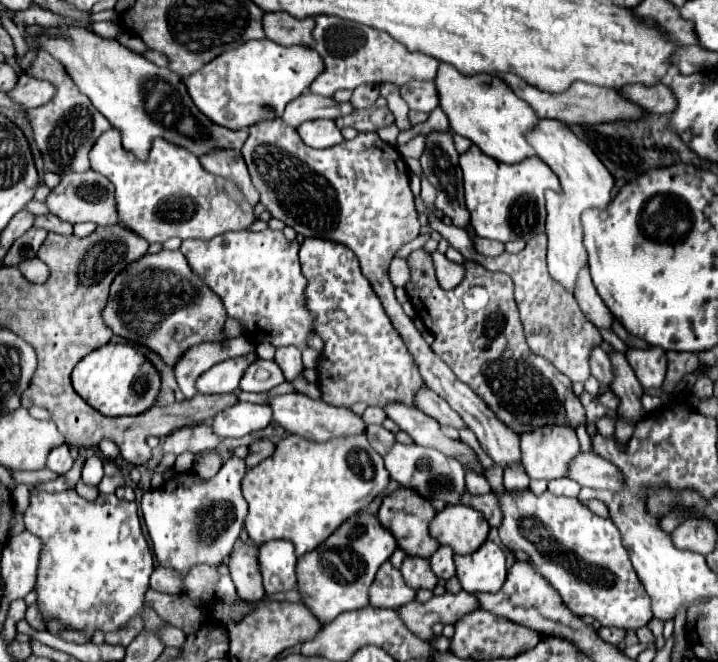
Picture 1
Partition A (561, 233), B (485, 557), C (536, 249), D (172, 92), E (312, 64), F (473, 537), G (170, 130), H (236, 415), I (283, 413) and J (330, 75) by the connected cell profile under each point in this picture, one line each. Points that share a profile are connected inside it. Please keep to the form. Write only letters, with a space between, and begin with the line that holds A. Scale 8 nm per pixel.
A
B
C
D G
E
F
H
I
J

